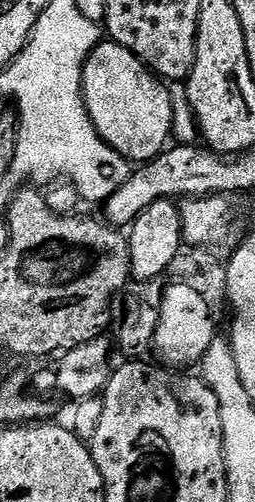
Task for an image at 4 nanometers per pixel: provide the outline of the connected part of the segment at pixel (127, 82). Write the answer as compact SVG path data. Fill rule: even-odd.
M103 40L85 61L81 91L97 134L133 164L144 164L166 149L173 130L170 87L118 42Z

